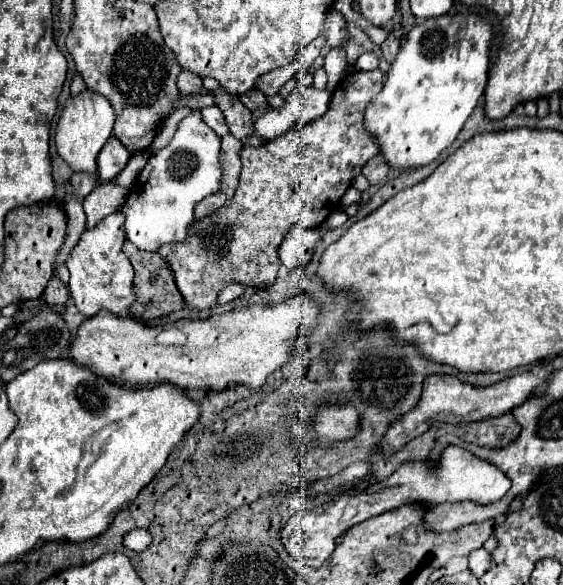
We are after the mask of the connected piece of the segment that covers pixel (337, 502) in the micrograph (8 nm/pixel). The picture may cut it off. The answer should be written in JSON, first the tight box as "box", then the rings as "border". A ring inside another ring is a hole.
{"box":[280,446,510,568],"border":[[[448,446],[442,452],[440,462],[430,462],[430,460],[406,462],[390,478],[382,482],[374,482],[366,490],[358,490],[358,492],[346,490],[338,494],[336,498],[332,498],[330,502],[292,514],[290,520],[284,524],[284,528],[280,530],[280,538],[292,558],[296,558],[298,562],[306,566],[320,568],[328,560],[328,556],[334,552],[336,540],[350,526],[364,522],[366,518],[378,516],[386,510],[394,510],[396,506],[412,504],[412,502],[440,504],[440,502],[474,500],[478,504],[492,504],[494,500],[500,500],[508,490],[510,490],[510,480],[496,466],[476,458],[474,454],[458,446]]]}

